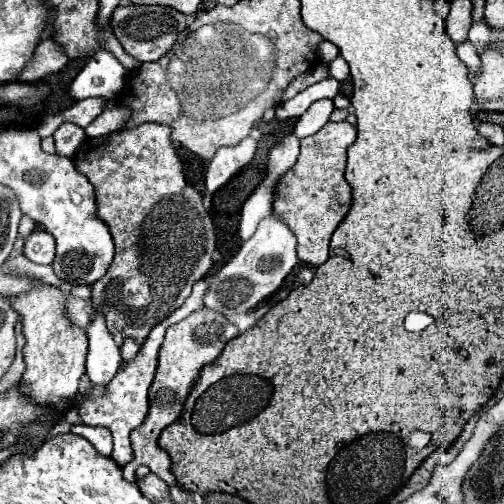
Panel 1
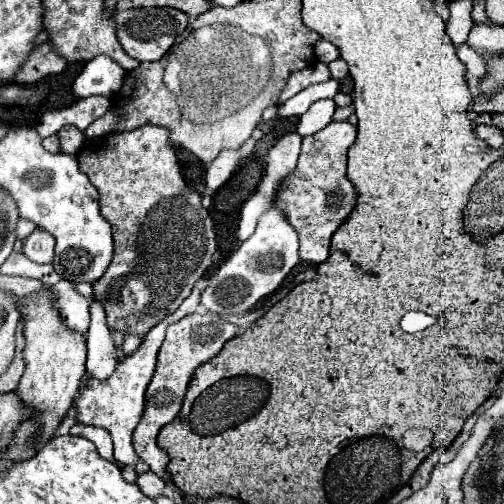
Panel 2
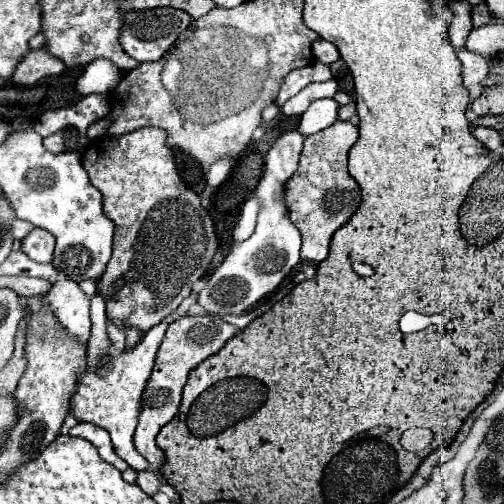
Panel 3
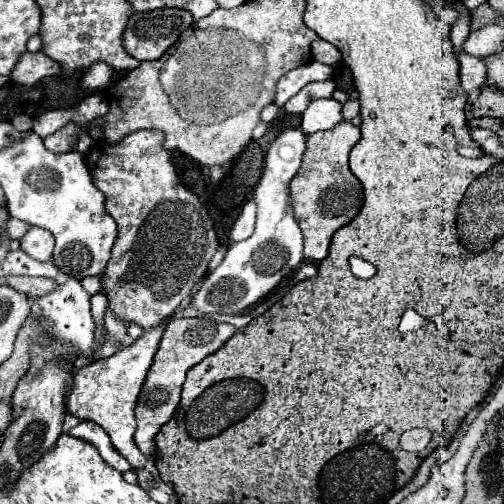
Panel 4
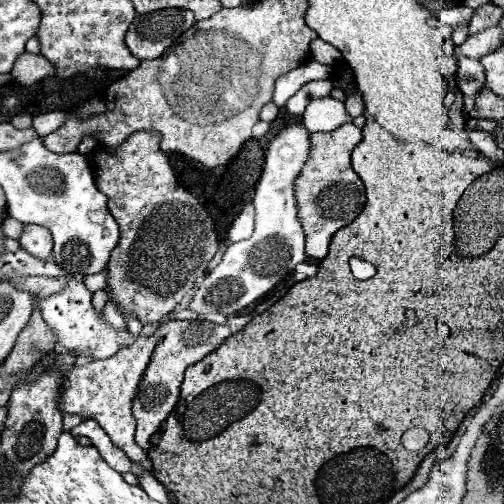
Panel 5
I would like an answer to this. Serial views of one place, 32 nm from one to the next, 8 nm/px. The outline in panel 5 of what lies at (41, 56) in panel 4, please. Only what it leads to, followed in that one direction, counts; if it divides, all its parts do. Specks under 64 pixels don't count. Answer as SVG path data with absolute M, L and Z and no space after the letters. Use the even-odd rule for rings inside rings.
M24 52L16 60L16 64L14 64L10 74L12 74L12 78L18 84L30 86L30 84L36 84L38 80L42 80L46 76L52 76L54 68L42 54L28 54L28 52Z

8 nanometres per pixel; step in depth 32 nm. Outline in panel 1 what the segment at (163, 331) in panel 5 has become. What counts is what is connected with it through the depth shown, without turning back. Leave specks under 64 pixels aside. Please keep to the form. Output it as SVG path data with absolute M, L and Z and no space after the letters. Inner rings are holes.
M208 308L196 310L192 312L188 318L184 318L178 324L172 324L166 330L166 338L162 342L160 354L158 354L158 368L156 368L156 376L152 380L152 386L148 390L148 416L144 418L144 422L132 430L132 446L134 446L134 462L126 464L124 470L124 478L128 482L136 480L136 468L140 464L146 464L150 468L150 472L154 472L156 476L160 476L168 486L174 486L176 480L170 472L170 458L166 456L166 452L158 446L158 436L160 430L164 430L168 424L172 424L184 406L184 400L190 392L190 386L194 384L196 376L200 374L200 368L210 364L212 360L216 360L220 356L220 352L224 350L226 342L238 336L238 328L234 324L230 324L220 312L212 312Z

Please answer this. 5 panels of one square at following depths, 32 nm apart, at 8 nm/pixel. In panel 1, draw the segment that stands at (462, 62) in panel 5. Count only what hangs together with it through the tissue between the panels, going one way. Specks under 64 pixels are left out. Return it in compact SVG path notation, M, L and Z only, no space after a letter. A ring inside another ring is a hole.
M468 42L458 44L458 58L466 64L468 76L474 82L474 76L482 72L482 64L480 64L480 56L478 56L476 48L472 48L472 44L468 44Z

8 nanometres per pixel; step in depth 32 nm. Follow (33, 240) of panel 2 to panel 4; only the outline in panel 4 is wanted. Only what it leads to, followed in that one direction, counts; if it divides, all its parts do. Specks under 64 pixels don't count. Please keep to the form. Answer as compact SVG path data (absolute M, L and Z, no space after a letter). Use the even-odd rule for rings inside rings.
M30 226L30 230L22 236L20 240L20 248L30 254L32 258L46 262L52 258L52 250L54 250L54 240L52 234L44 228L38 226Z

